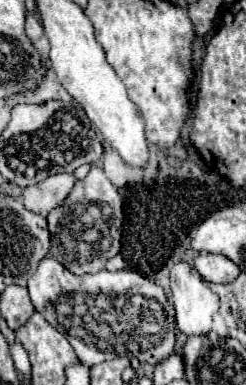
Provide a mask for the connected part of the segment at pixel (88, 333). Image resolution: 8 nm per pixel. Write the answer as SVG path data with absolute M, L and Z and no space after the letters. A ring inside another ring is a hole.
M44 258L38 264L36 274L30 276L28 290L34 308L54 328L66 334L78 358L88 366L112 360L116 356L134 356L140 362L156 364L170 352L174 352L174 308L168 304L162 288L156 286L152 280L140 276L138 272L102 270L98 274L76 276L68 272L58 260ZM134 296L140 296L140 306L134 304ZM114 298L124 298L124 314L114 310Z

